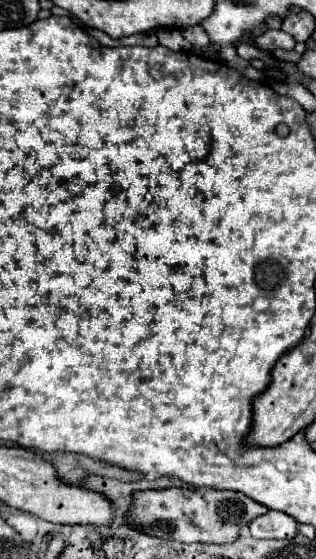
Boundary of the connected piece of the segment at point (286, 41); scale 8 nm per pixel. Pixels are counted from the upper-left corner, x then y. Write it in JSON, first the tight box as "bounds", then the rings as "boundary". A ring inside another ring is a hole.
{"bounds":[255,30,297,52],"boundary":[[[265,30],[261,36],[255,38],[257,48],[263,48],[267,52],[273,52],[275,48],[283,48],[283,50],[293,50],[297,40],[281,30]]]}

